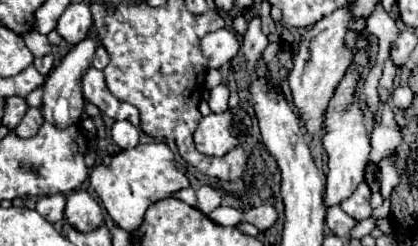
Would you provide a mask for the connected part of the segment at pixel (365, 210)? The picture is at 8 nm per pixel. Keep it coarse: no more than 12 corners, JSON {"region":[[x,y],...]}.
{"region":[[361,183],[341,209],[357,221],[373,211],[369,205],[371,189]]}

